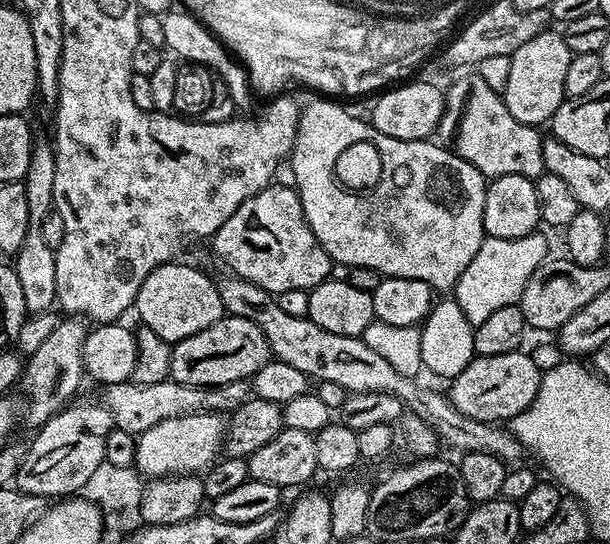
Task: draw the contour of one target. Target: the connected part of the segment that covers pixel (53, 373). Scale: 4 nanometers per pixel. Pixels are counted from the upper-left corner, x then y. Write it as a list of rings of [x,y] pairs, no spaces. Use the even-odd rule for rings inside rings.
[[[79,316],[61,317],[56,323],[56,330],[50,332],[50,337],[38,347],[38,352],[27,355],[18,386],[24,389],[28,397],[28,406],[26,402],[22,418],[32,428],[39,428],[49,422],[59,410],[63,410],[77,397],[75,394],[80,390],[80,381],[86,378],[84,341],[89,329],[89,323]]]

